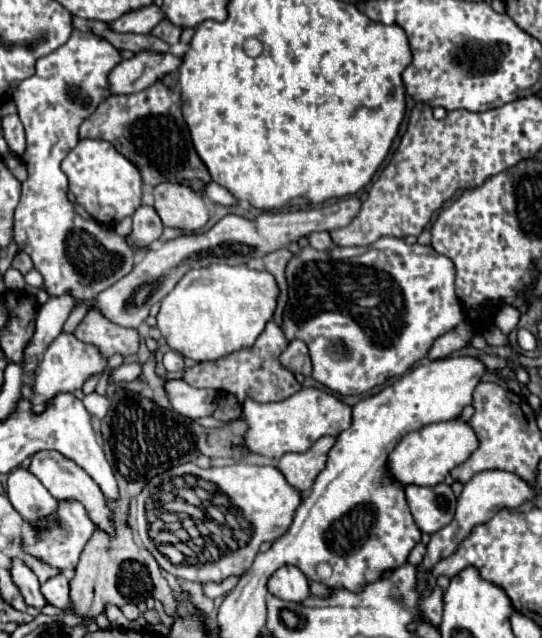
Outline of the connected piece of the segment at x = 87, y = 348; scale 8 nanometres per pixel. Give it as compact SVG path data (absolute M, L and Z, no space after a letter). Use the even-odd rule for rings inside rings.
M62 332L60 336L56 336L56 340L46 348L36 378L34 378L34 386L32 386L32 410L36 414L42 414L44 410L50 408L50 402L64 392L74 392L78 388L82 388L84 380L96 372L102 372L106 368L106 360L96 352L94 346L84 344L80 340L76 340L74 334L66 334Z

